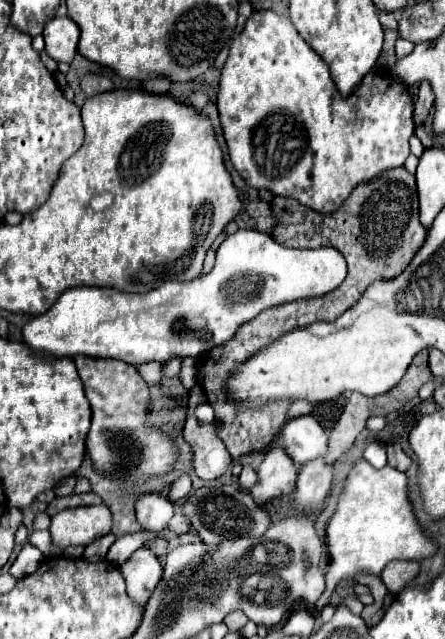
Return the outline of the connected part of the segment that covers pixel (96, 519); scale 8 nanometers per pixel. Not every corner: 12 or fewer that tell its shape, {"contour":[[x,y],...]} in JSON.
{"contour":[[102,505],[52,517],[56,549],[88,545],[112,529]]}

